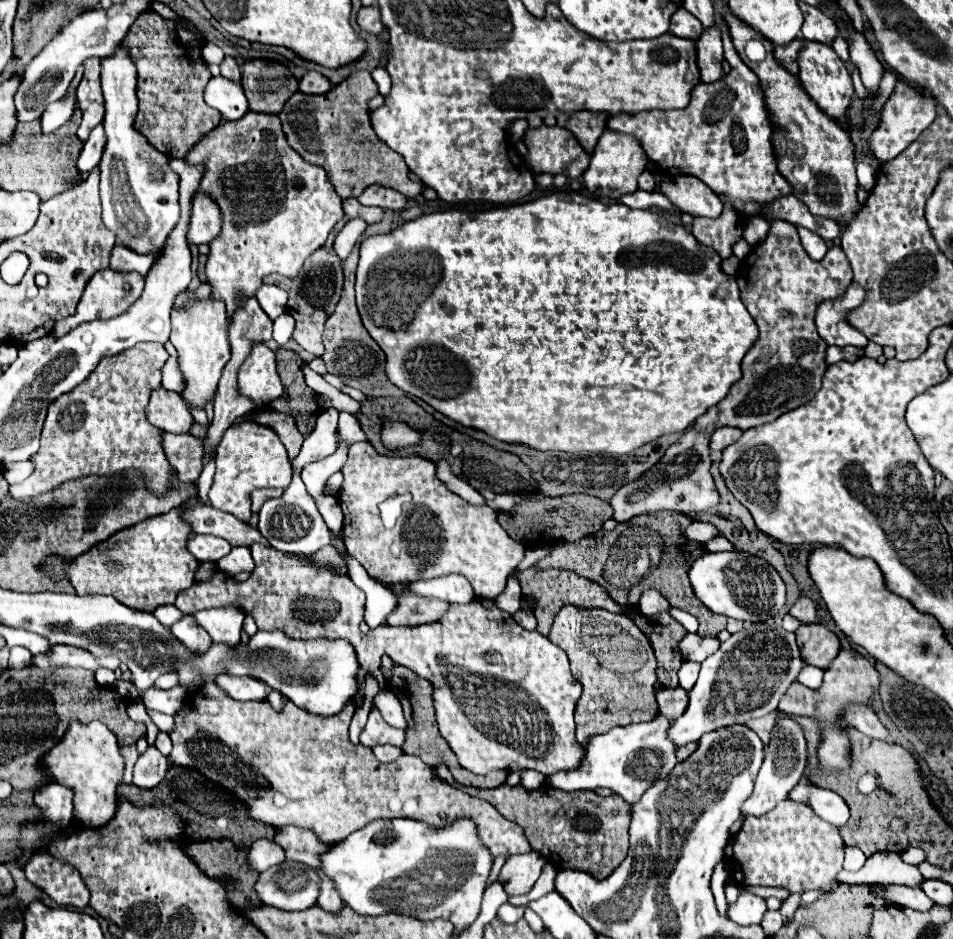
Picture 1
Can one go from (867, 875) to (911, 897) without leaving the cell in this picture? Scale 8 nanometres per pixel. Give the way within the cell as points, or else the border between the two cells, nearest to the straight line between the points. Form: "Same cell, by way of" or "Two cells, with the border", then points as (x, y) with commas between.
Two cells, with the border (869, 885), (898, 884), (910, 887), (921, 887)

